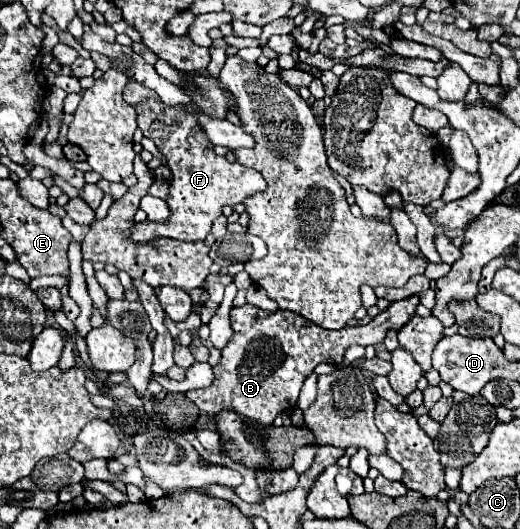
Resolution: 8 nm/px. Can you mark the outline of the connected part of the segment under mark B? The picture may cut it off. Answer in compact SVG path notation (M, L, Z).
M408 297L406 301L394 301L386 311L380 311L368 325L344 327L340 331L322 329L312 321L306 321L300 313L274 311L268 313L254 305L234 307L230 311L230 323L234 337L222 349L222 359L214 367L214 383L206 389L186 391L186 397L198 405L200 411L214 417L222 409L234 409L248 419L250 437L258 435L252 427L272 425L276 415L296 407L296 399L302 381L314 371L318 363L342 363L344 351L350 345L376 345L384 341L390 329L400 331L414 315L420 297Z

